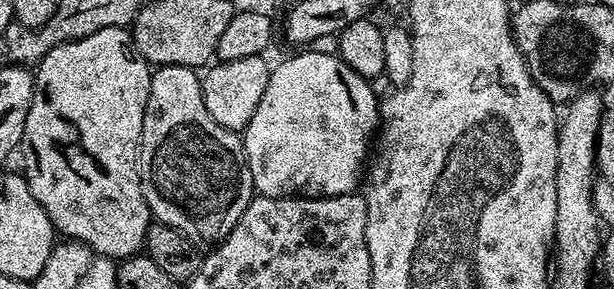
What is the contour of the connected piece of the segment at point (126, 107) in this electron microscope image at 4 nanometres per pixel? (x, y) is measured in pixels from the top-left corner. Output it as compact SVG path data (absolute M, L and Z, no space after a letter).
M103 27L103 31L95 31L95 35L87 35L83 39L56 45L51 51L47 51L45 58L35 66L33 98L31 107L27 111L27 123L23 127L19 146L19 153L25 156L25 169L23 168L25 182L31 187L31 195L35 195L35 199L39 199L43 211L47 211L54 230L62 238L68 239L70 242L81 242L102 258L136 257L145 247L145 236L151 224L151 214L141 190L139 142L143 131L143 111L147 107L147 95L151 91L152 78L149 62L134 48L132 32L125 27Z

